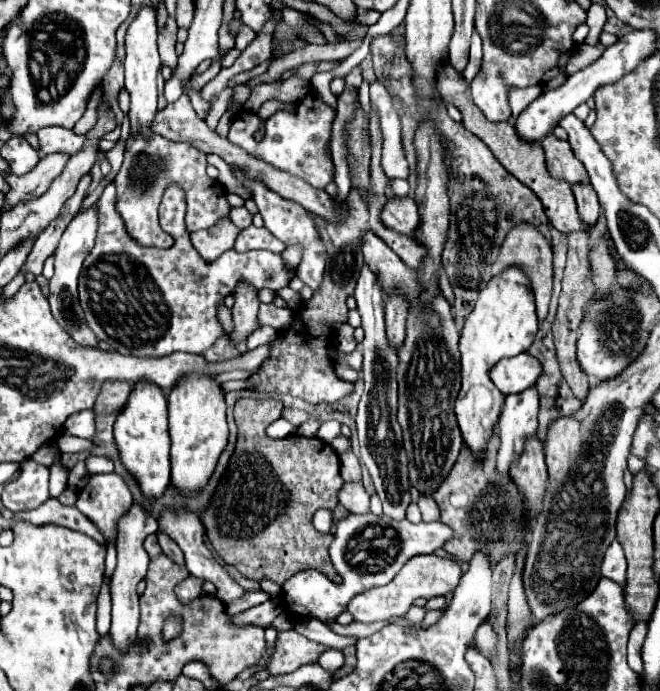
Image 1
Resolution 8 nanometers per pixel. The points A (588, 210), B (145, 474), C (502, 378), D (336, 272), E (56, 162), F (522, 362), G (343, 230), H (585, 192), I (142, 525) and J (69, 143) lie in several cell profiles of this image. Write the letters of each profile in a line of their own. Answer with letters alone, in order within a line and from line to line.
A H
B
C F
D G
E
I
J

